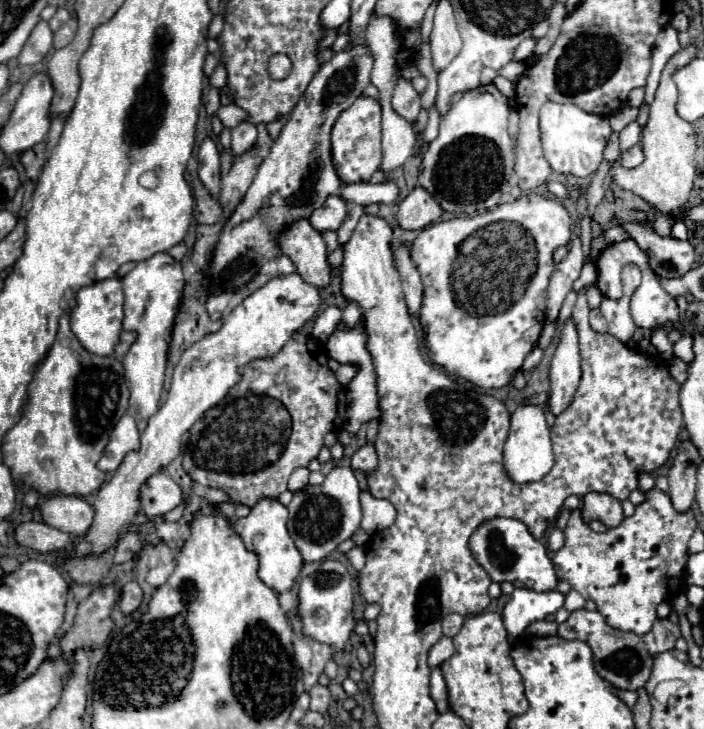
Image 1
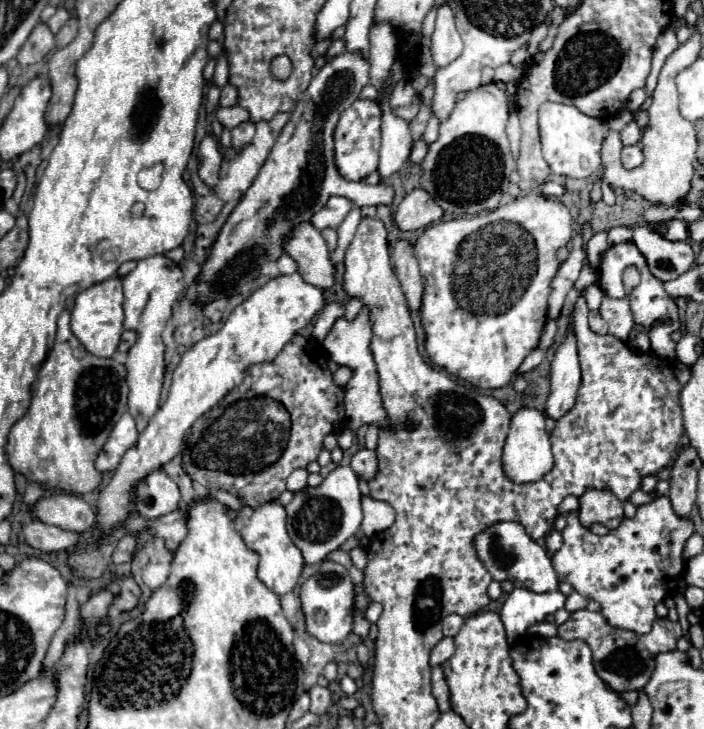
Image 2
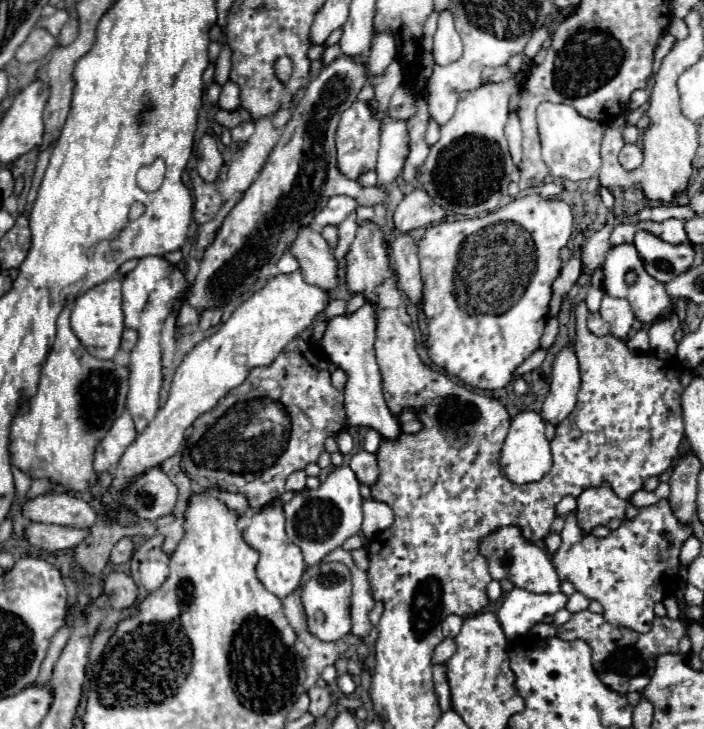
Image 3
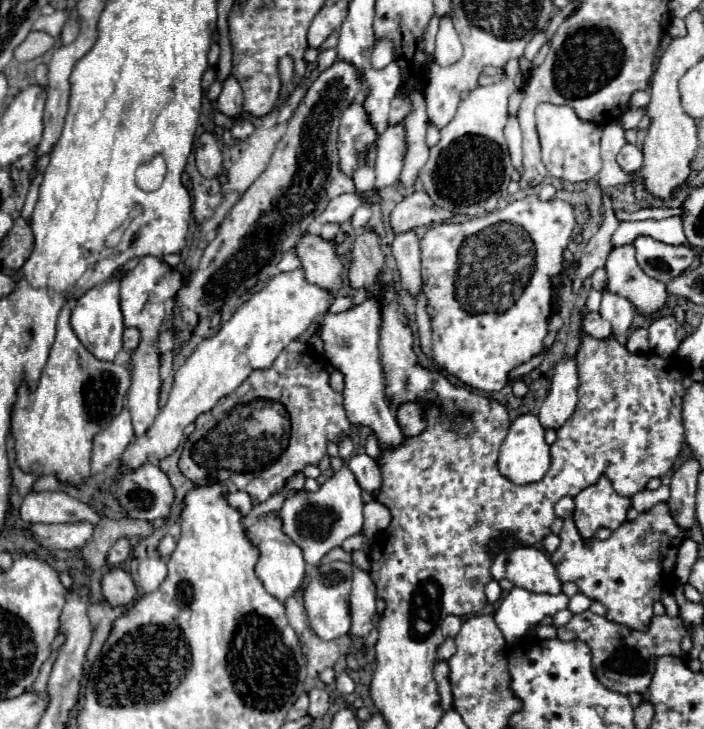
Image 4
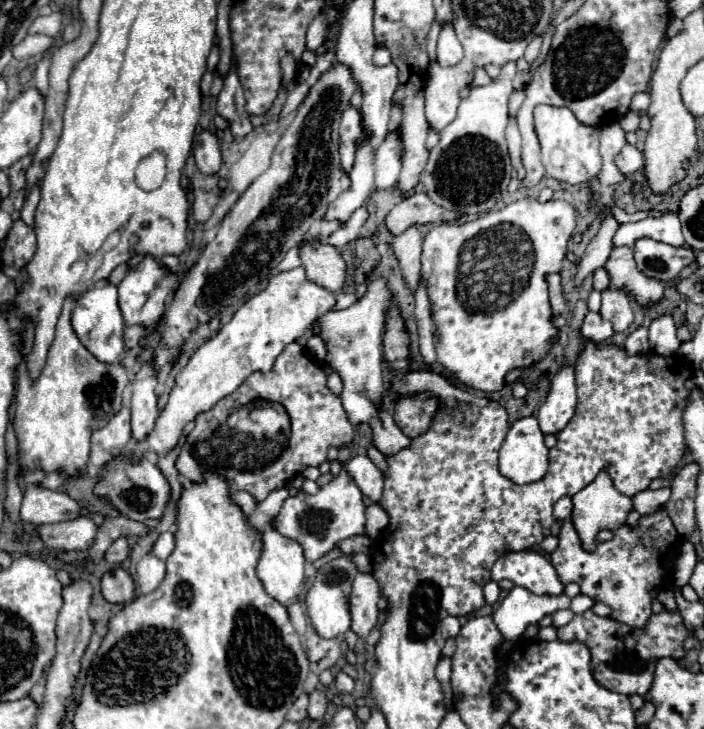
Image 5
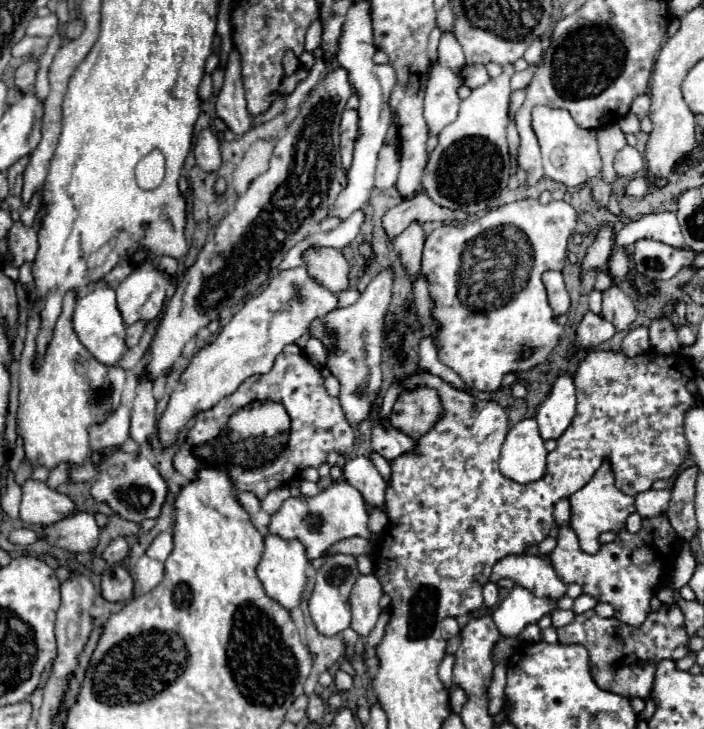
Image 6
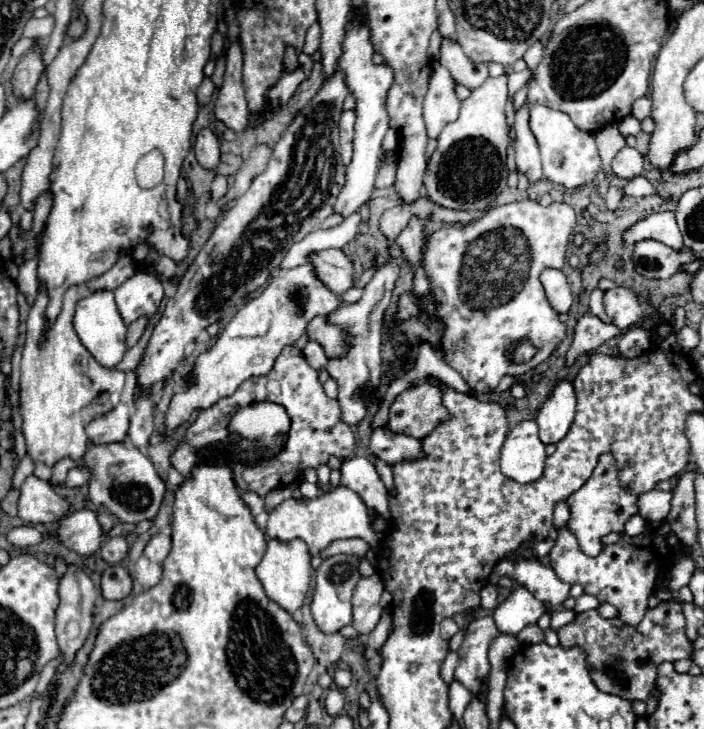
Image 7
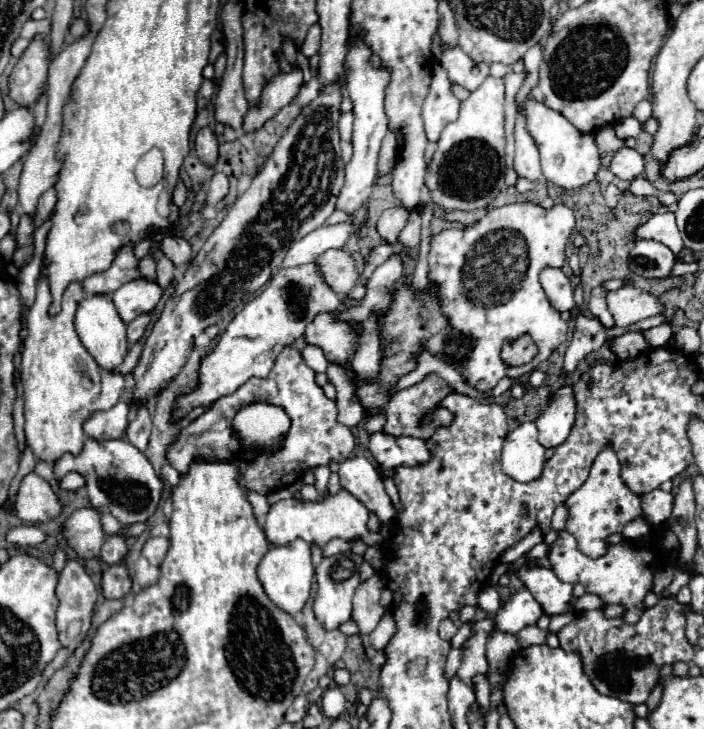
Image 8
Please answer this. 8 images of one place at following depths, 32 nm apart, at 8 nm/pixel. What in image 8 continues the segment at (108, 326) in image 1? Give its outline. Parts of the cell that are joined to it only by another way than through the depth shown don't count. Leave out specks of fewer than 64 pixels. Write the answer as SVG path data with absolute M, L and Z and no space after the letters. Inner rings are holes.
M94 294L86 296L76 310L76 320L74 320L76 332L80 336L80 342L84 348L94 356L94 360L106 368L114 370L118 364L122 364L128 344L126 344L126 324L120 320L114 304L112 304L112 294Z

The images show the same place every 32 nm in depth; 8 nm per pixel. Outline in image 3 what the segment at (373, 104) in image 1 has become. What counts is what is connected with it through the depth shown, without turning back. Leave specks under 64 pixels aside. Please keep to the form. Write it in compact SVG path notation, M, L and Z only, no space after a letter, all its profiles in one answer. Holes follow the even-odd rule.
M354 102L348 110L342 112L342 118L336 130L338 170L350 180L358 180L360 172L368 172L376 168L378 146L380 146L380 120L376 118L376 110L368 102Z

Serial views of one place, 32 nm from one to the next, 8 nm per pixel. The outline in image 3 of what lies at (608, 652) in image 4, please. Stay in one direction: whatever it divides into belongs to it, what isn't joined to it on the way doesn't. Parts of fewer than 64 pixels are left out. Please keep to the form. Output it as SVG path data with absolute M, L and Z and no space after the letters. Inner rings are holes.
M582 610L572 614L572 618L558 626L558 638L562 640L584 640L592 648L592 660L594 660L594 670L598 678L612 688L614 692L626 694L626 692L642 692L654 670L654 662L658 654L666 652L678 652L678 640L686 634L684 626L680 620L670 620L668 616L656 618L652 622L652 630L648 634L636 634L634 630L628 628L618 628L608 624L602 614L594 614L590 610Z

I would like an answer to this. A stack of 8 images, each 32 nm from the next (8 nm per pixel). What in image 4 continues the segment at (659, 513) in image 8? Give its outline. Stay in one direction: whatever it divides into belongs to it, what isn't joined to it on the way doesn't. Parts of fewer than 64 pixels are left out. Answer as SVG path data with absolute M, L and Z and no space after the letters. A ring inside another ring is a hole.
M662 484L658 490L640 490L636 494L636 498L632 498L632 506L638 510L638 512L644 512L644 510L650 510L652 506L656 506L658 502L664 502L666 498L670 496L670 488L666 484Z

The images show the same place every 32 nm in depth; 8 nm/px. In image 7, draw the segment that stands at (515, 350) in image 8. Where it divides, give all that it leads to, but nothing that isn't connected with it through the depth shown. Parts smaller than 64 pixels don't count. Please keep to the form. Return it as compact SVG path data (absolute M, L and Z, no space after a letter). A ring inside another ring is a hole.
M520 342L512 348L512 354L514 354L516 362L528 362L534 356L534 352L536 352L536 348L530 342Z

